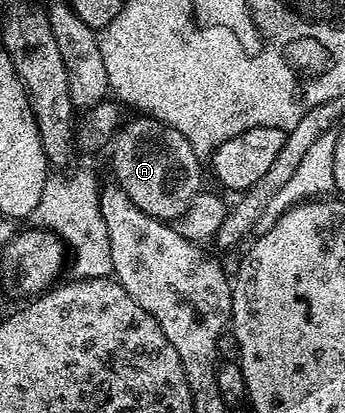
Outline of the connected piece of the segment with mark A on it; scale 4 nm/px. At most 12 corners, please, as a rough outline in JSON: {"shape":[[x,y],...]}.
{"shape":[[124,122],[114,182],[137,209],[179,221],[204,186],[175,127]]}

